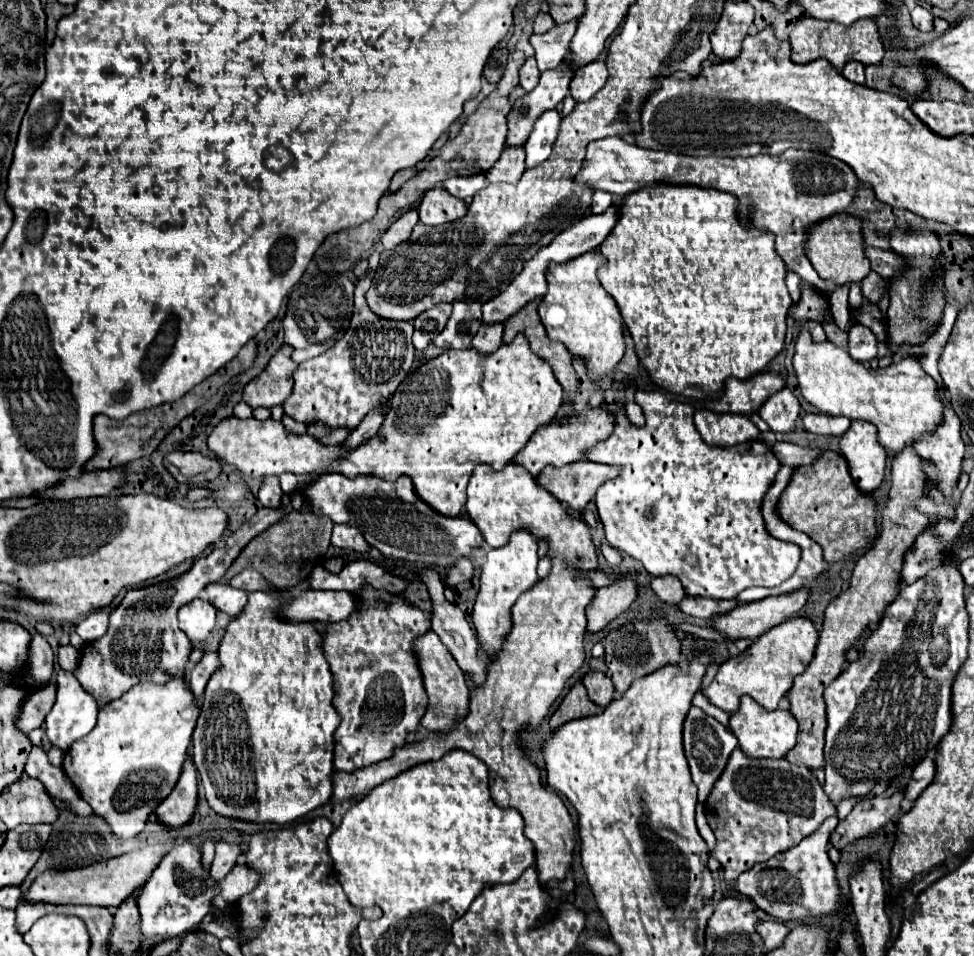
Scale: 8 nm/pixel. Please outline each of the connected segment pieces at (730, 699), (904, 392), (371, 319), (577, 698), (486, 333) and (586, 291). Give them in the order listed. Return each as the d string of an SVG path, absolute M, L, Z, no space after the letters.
M798 617L798 619L788 619L766 633L762 633L744 653L738 657L732 657L724 661L712 679L712 683L702 691L704 697L720 707L726 713L736 713L740 707L740 697L748 695L756 703L760 703L764 709L774 711L778 709L780 699L790 691L794 677L804 673L808 663L814 657L814 647L818 641L818 631L812 621Z
M800 329L796 337L794 371L800 383L800 391L810 405L814 405L820 413L826 415L844 415L848 419L862 419L874 423L878 429L878 443L888 451L896 453L906 445L912 445L912 441L916 441L916 437L920 437L924 429L936 429L936 425L940 425L942 405L940 401L936 401L936 383L932 381L932 377L926 377L926 373L920 369L920 365L916 365L916 361L912 361L912 357L906 357L900 363L892 363L886 369L872 371L852 361L852 357L848 357L842 347L836 347L828 341L814 343L810 333L806 329Z
M368 273L360 277L354 295L354 315L348 333L326 353L300 363L294 371L292 395L284 401L284 413L302 423L322 421L328 427L356 427L368 409L388 399L414 361L414 327L404 321L384 321L366 305L364 293L370 287Z
M578 681L568 695L564 697L564 701L560 703L560 707L554 711L554 715L550 715L550 727L556 731L558 727L562 727L568 721L580 719L580 717L590 717L590 715L598 715L602 711L602 707L596 707L588 695L584 685Z
M488 325L488 329L480 327L472 339L472 349L476 349L480 355L494 353L502 345L502 331L504 325Z
M588 251L566 263L550 263L546 269L548 291L538 303L538 313L548 337L562 341L572 355L584 357L592 379L608 375L624 355L620 311L596 277L596 269L602 263L604 255L598 251Z

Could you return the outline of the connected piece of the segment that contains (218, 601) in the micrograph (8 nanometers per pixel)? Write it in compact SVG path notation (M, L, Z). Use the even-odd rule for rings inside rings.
M226 581L210 583L206 587L206 595L212 601L212 605L216 605L218 611L224 611L230 617L240 615L244 605L246 605L246 601L248 601L248 595L244 591L230 587Z

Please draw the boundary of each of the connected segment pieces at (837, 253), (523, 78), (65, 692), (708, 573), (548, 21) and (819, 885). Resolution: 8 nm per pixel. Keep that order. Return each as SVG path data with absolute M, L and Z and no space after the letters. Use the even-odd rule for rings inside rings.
M844 212L837 213L830 219L822 219L820 223L816 223L808 229L808 239L804 241L804 251L806 251L806 257L810 259L812 267L816 269L816 273L822 279L832 281L836 285L852 283L852 281L860 283L870 273L870 261L864 255L864 237L861 229L861 221Z
M528 57L526 63L520 67L520 85L524 87L524 91L532 91L538 79L540 79L540 71L536 67L536 59Z
M60 669L56 679L58 679L58 695L56 695L56 703L52 711L46 715L44 727L46 727L46 737L50 739L50 743L60 747L62 751L68 751L74 741L78 741L80 737L88 735L94 729L98 705L96 705L96 699L88 691L84 691L84 687L74 677L74 673Z
M638 391L636 403L642 407L646 423L642 427L634 425L626 417L622 401L608 403L608 411L614 415L614 431L598 445L586 449L586 459L604 465L622 467L620 475L602 483L596 491L596 507L600 521L606 531L606 539L618 551L638 559L646 571L654 577L672 575L680 579L686 595L710 597L710 599L734 599L740 591L748 587L776 587L784 583L800 563L800 547L778 541L768 535L760 505L764 491L770 489L772 477L780 463L772 449L762 441L750 441L736 447L710 447L702 441L698 429L694 427L694 409L690 403L672 401L660 391ZM620 435L646 435L646 445L630 445L622 441ZM692 551L698 555L700 563L692 569L684 561L684 553Z
M538 13L538 17L536 17L536 21L534 21L534 33L544 33L544 31L548 31L548 29L552 29L552 25L554 25L554 21L552 21L552 17L548 15L548 13Z
M828 817L812 835L802 839L796 847L774 855L768 863L754 865L752 871L744 873L738 883L734 883L734 893L748 895L762 911L782 921L810 921L820 915L844 913L846 899L840 891L836 879L836 867L828 859L830 833L836 829L838 817Z

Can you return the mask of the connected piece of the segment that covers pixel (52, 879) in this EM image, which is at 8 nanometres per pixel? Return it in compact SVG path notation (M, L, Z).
M176 843L166 845L148 845L138 851L124 853L120 857L112 857L100 863L92 863L80 869L48 869L40 873L30 885L28 893L22 895L26 903L50 903L50 905L98 905L108 907L112 915L118 905L140 885L144 885L150 873L156 869L164 853L168 853Z

